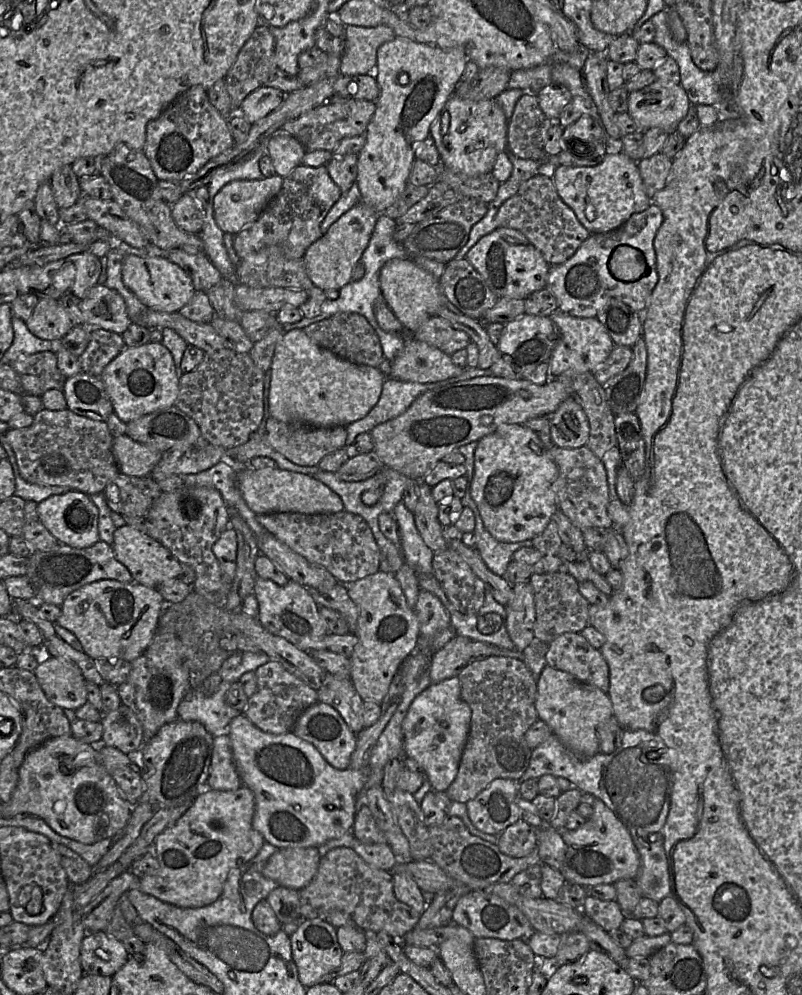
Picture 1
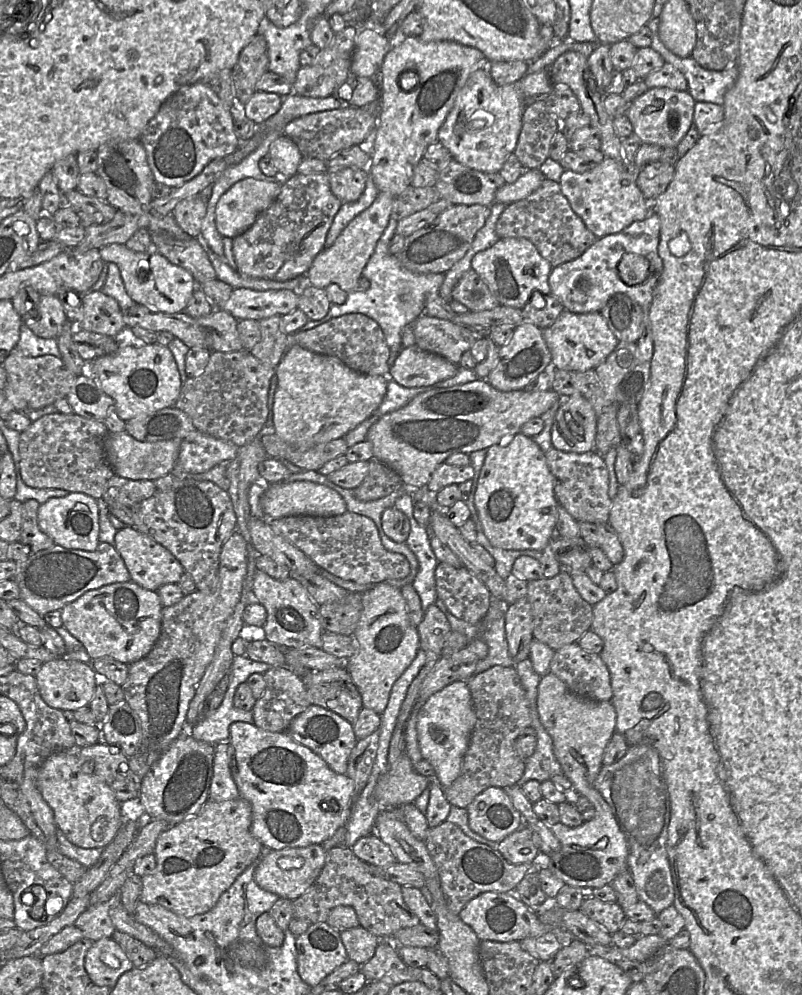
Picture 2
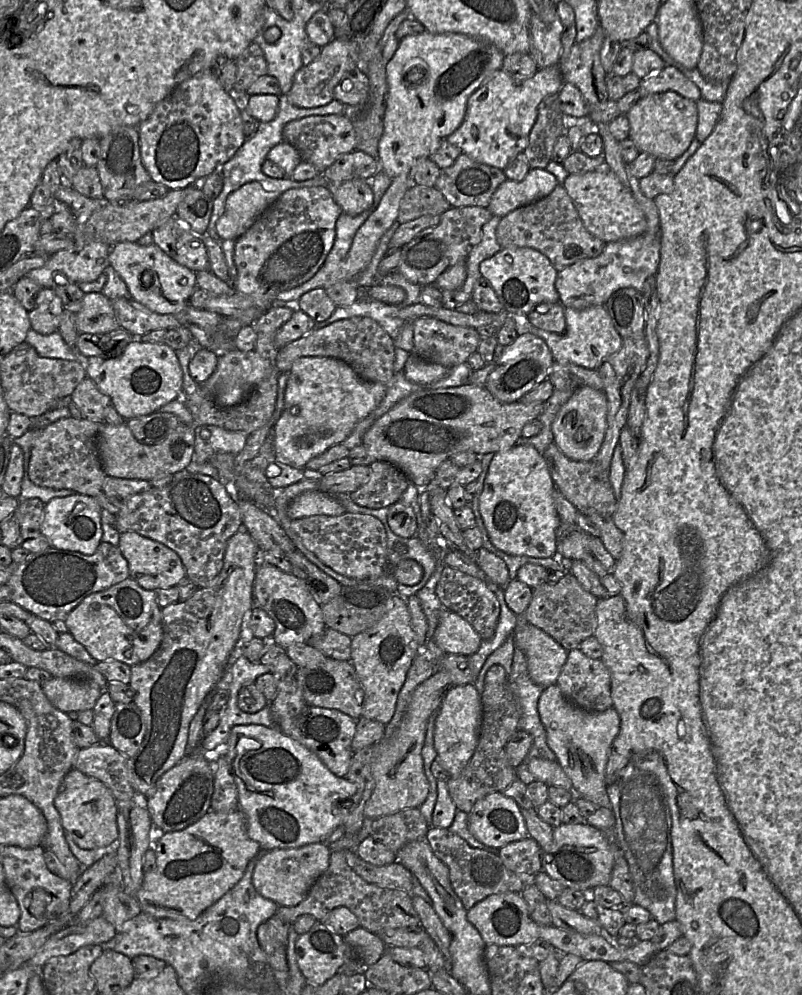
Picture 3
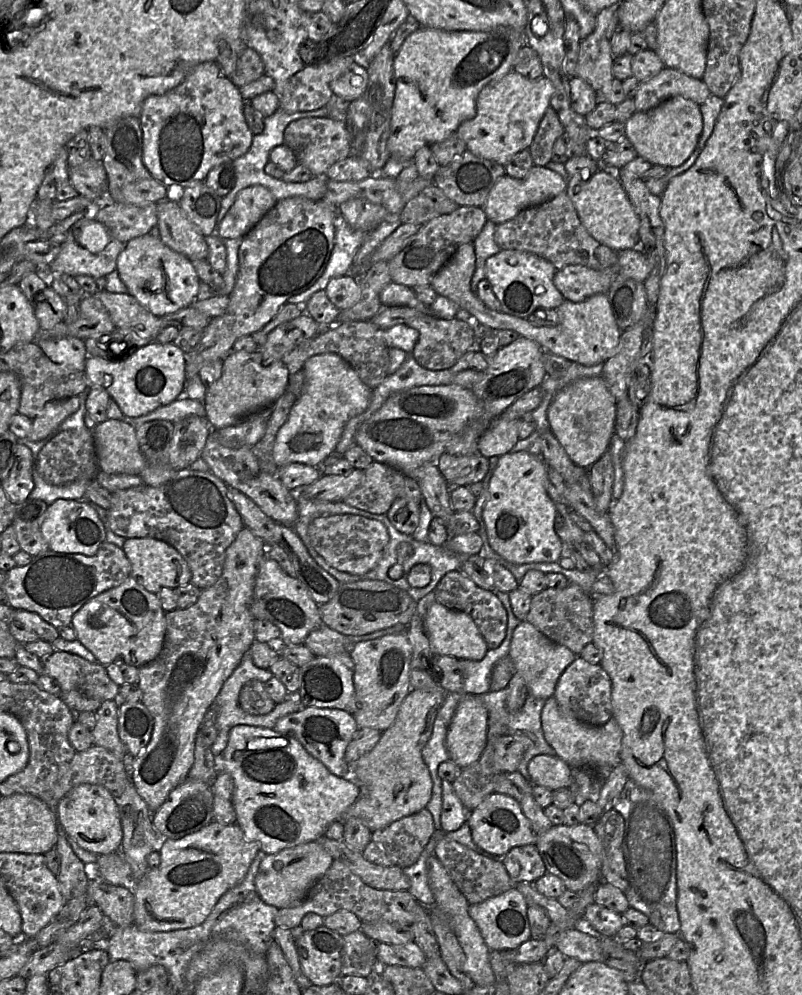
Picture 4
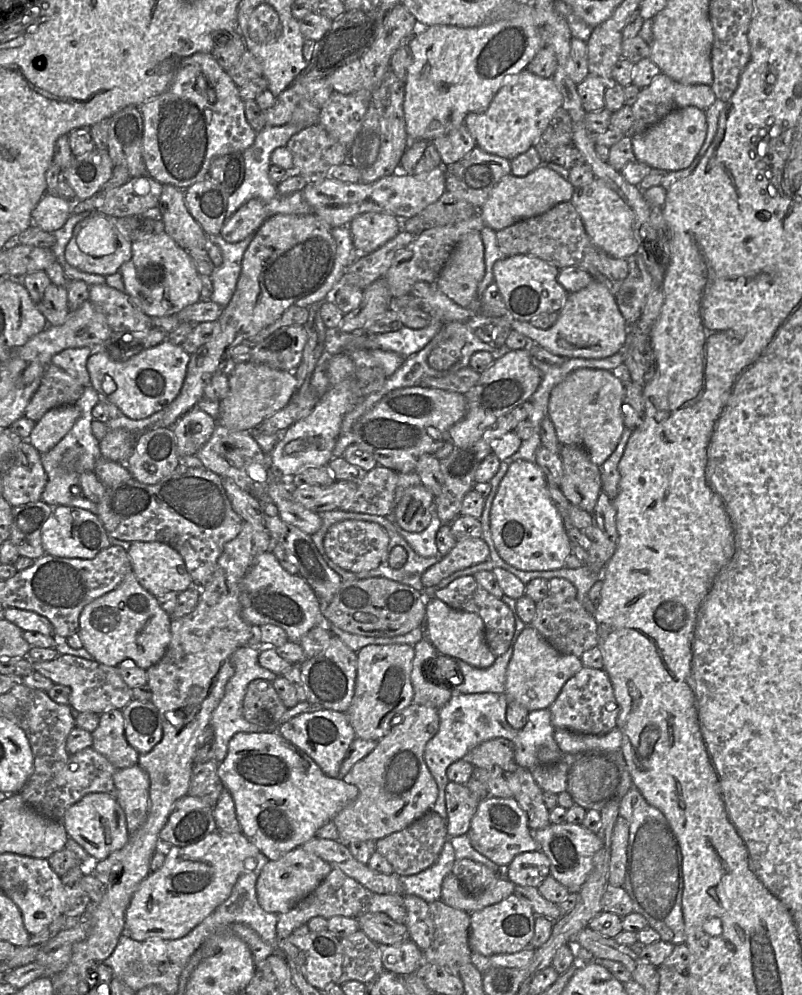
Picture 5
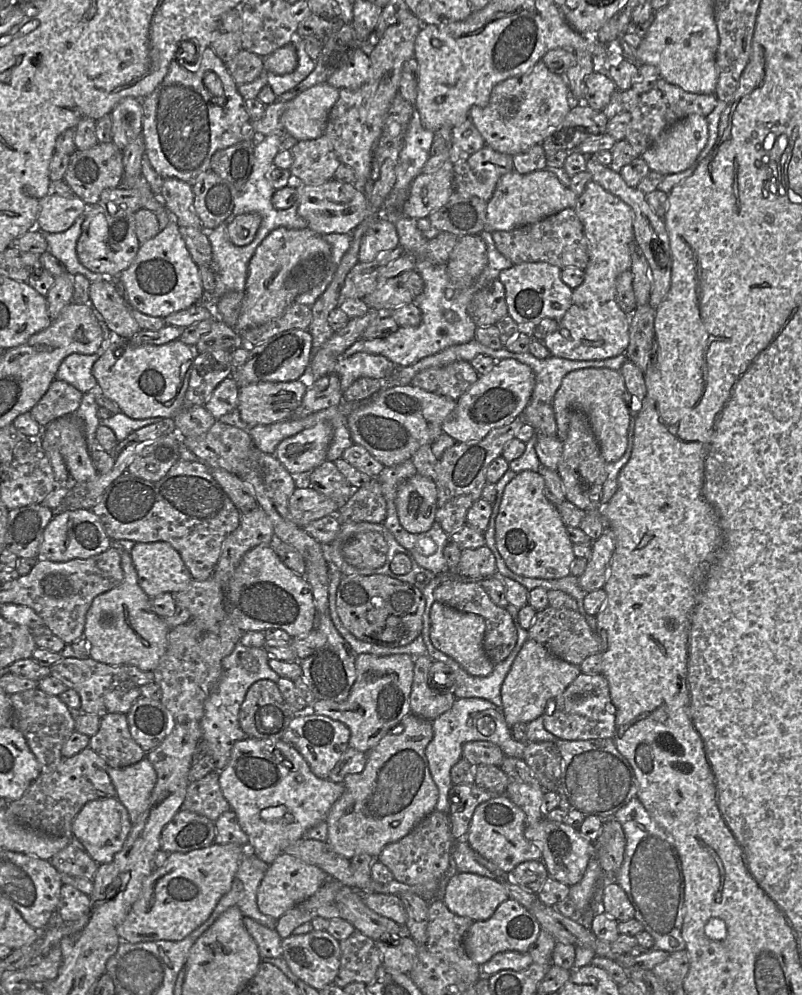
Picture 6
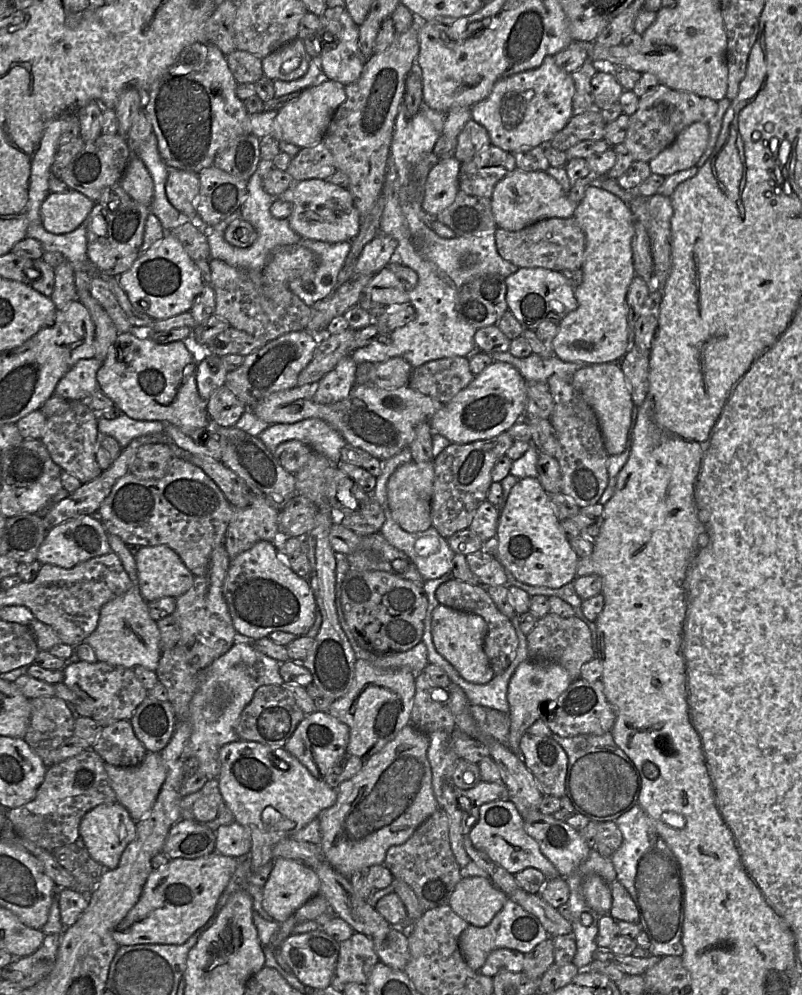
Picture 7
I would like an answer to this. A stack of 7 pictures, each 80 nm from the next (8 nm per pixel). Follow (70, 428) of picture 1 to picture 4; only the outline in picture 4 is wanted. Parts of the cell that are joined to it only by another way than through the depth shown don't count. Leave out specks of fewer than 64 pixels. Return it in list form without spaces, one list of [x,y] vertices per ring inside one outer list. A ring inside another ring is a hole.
[[[58,430],[39,451],[35,470],[49,484],[62,486],[75,481],[94,481],[99,472],[95,442],[92,430]]]

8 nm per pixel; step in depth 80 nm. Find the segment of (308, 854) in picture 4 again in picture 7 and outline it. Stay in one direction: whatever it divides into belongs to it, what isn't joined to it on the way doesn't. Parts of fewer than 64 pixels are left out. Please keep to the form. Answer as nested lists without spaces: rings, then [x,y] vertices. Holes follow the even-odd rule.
[[[277,858],[263,888],[263,909],[281,923],[319,894],[320,880],[315,870],[301,862]]]

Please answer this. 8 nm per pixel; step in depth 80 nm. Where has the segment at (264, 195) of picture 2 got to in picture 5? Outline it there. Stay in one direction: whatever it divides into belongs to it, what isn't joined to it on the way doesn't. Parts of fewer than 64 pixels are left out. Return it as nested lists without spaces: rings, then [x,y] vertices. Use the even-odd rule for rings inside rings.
[[[251,199],[225,221],[220,235],[229,243],[237,243],[254,234],[269,217],[265,204]]]

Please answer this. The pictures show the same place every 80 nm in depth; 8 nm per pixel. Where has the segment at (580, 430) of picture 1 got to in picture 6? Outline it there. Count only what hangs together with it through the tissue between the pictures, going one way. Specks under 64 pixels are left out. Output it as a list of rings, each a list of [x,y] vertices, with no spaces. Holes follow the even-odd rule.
[[[606,367],[573,370],[563,378],[552,405],[557,422],[557,437],[562,442],[568,436],[570,411],[578,409],[588,417],[605,461],[617,461],[624,455],[628,445],[631,413],[630,395],[621,371]]]

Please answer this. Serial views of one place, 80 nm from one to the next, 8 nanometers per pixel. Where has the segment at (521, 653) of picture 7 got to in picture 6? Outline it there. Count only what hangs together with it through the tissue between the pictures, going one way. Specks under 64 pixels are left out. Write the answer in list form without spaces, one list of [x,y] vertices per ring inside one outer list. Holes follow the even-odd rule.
[[[435,575],[429,581],[429,583],[424,587],[424,589],[421,591],[423,594],[423,597],[425,599],[425,608],[424,608],[424,613],[423,613],[423,625],[422,625],[421,636],[422,636],[423,642],[427,649],[426,654],[428,654],[428,656],[433,661],[442,662],[450,667],[450,669],[452,670],[452,672],[455,676],[455,685],[452,688],[452,692],[454,693],[454,695],[457,698],[470,698],[470,697],[484,698],[484,699],[491,701],[492,703],[494,703],[495,705],[497,705],[499,707],[503,707],[503,700],[502,700],[502,694],[501,694],[503,682],[504,682],[507,674],[509,673],[509,671],[513,665],[513,662],[514,662],[515,658],[517,657],[519,651],[521,650],[522,646],[528,640],[528,638],[530,638],[529,632],[528,632],[528,630],[524,629],[520,624],[519,608],[517,608],[513,604],[509,603],[507,606],[507,610],[509,611],[509,613],[511,614],[511,616],[513,618],[514,625],[516,627],[517,635],[518,635],[518,639],[517,639],[515,648],[503,662],[498,663],[494,666],[493,672],[490,675],[481,677],[481,676],[474,676],[474,675],[469,674],[456,660],[454,660],[453,658],[449,657],[448,655],[446,655],[443,652],[436,649],[430,640],[430,615],[429,615],[429,613],[430,613],[431,606],[435,601],[433,591],[440,584],[448,582],[452,578],[453,577],[447,577],[447,575]]]

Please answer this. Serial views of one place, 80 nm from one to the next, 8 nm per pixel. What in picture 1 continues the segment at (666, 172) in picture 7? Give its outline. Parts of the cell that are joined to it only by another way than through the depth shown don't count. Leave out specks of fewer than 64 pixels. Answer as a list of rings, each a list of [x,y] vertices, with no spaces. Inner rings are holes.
[[[656,79],[641,90],[629,92],[627,112],[638,131],[657,127],[671,133],[685,118],[691,105],[680,84]]]

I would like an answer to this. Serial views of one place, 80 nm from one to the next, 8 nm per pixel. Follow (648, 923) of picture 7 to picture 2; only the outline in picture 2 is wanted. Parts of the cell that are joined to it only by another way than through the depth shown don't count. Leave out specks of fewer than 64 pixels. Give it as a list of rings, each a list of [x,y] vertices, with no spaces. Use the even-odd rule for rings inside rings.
[[[646,744],[629,746],[620,760],[601,767],[595,787],[610,805],[626,837],[627,865],[634,878],[639,900],[659,914],[674,905],[673,877],[667,853],[671,807],[659,752]]]

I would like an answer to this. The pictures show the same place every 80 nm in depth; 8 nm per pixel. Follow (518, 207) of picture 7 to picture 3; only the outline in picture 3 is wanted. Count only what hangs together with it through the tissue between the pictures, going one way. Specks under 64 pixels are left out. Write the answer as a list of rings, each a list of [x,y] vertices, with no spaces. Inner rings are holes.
[[[531,168],[521,181],[506,179],[493,193],[488,210],[503,217],[514,209],[549,195],[559,184],[555,175],[545,168]]]

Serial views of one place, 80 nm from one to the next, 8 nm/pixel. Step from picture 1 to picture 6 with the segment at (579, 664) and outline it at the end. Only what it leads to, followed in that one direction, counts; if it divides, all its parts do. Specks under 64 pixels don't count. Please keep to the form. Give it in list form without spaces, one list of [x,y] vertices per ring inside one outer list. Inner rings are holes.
[[[581,672],[564,692],[550,703],[543,718],[545,728],[562,740],[614,739],[616,712],[607,678],[603,673]]]

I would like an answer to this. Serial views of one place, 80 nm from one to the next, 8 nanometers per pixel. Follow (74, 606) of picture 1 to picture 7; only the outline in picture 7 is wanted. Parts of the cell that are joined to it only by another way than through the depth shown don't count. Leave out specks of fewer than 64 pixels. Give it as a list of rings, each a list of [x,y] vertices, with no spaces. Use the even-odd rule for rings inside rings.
[[[108,534],[108,542],[113,551],[122,562],[127,572],[131,587],[124,594],[107,602],[100,610],[96,629],[84,640],[94,650],[97,661],[106,662],[114,666],[129,669],[141,666],[147,670],[156,671],[162,655],[160,631],[157,621],[149,614],[148,602],[141,595],[138,586],[138,575],[134,550],[125,544],[118,536]]]

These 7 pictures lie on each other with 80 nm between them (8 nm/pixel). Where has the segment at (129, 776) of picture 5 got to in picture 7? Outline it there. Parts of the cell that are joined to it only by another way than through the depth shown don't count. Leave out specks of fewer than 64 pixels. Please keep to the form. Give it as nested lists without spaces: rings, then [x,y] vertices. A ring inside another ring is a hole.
[[[148,753],[144,760],[134,767],[115,767],[105,763],[105,770],[117,796],[117,802],[128,810],[135,822],[143,819],[151,811],[167,774],[160,753]]]

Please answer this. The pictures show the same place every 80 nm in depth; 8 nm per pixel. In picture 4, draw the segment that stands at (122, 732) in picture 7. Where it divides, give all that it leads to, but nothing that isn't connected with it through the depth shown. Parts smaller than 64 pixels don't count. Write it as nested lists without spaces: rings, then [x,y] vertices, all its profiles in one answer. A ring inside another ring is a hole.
[[[106,700],[97,709],[97,722],[93,728],[92,736],[94,745],[109,750],[121,760],[129,762],[130,757],[127,748],[122,743],[118,734],[118,703],[114,700]]]

